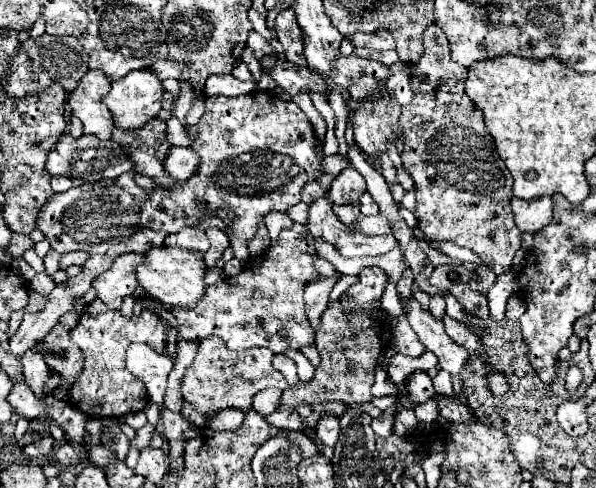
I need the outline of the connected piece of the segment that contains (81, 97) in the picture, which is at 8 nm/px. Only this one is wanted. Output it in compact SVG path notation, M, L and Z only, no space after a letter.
M90 70L84 74L84 78L68 98L72 114L78 116L84 124L84 134L94 134L104 142L112 140L114 130L114 116L102 102L108 92L110 82L102 74L102 70Z

